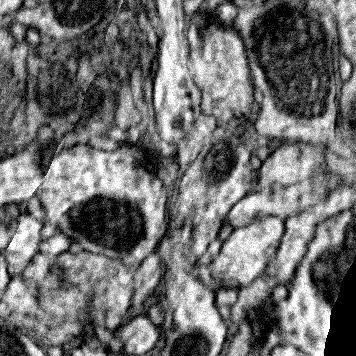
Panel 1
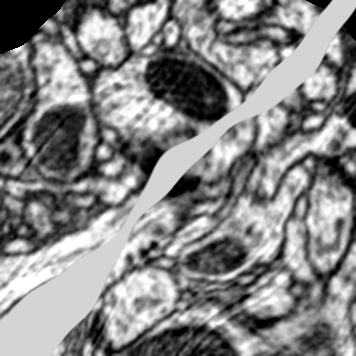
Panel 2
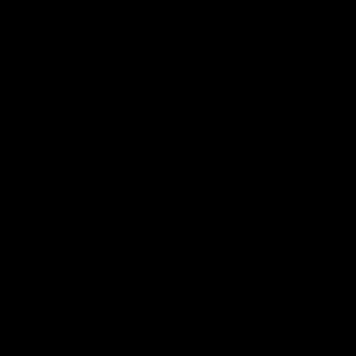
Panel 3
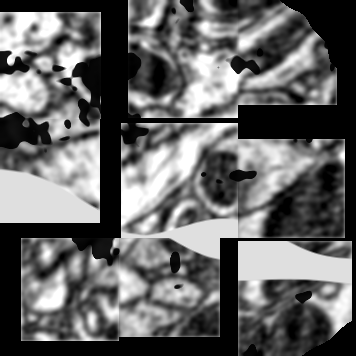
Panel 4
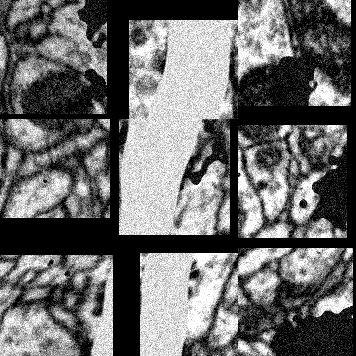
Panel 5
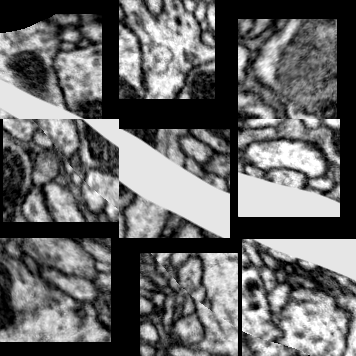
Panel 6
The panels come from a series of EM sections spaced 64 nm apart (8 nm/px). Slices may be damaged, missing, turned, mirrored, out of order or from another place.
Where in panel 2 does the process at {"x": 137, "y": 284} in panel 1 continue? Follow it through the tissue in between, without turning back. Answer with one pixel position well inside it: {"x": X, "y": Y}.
{"x": 272, "y": 120}

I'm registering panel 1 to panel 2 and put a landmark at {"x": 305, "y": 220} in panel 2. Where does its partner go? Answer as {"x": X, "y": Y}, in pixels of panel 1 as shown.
{"x": 235, "y": 229}

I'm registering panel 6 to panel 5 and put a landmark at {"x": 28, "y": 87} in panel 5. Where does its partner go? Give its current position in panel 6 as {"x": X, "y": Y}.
{"x": 246, "y": 109}

